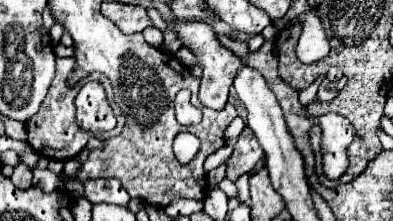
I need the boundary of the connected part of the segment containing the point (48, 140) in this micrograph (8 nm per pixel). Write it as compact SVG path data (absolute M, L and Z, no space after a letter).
M57 57L57 71L55 71L55 79L53 79L53 83L51 83L51 87L49 87L49 93L47 93L45 101L41 103L39 111L35 113L35 117L31 117L31 119L29 119L29 123L27 123L29 145L33 147L33 151L35 151L35 153L39 153L39 155L43 155L43 157L57 159L57 161L65 161L65 159L77 157L77 155L81 153L81 149L85 149L85 147L87 147L87 141L93 137L93 133L79 131L79 127L77 127L77 123L75 123L73 99L75 99L75 95L77 95L79 89L84 83L91 80L99 81L105 89L108 101L113 108L115 115L118 115L116 117L119 122L117 122L116 127L111 131L103 132L100 136L98 135L97 137L100 140L105 141L111 137L119 135L126 123L123 122L123 114L120 107L114 100L112 86L105 75L101 75L101 73L89 73L85 79L81 79L81 81L79 81L79 83L75 83L73 87L67 87L67 75L69 75L69 73L73 73L75 65L77 65L77 63L75 63L75 59L73 59L73 57L65 57L65 59Z

